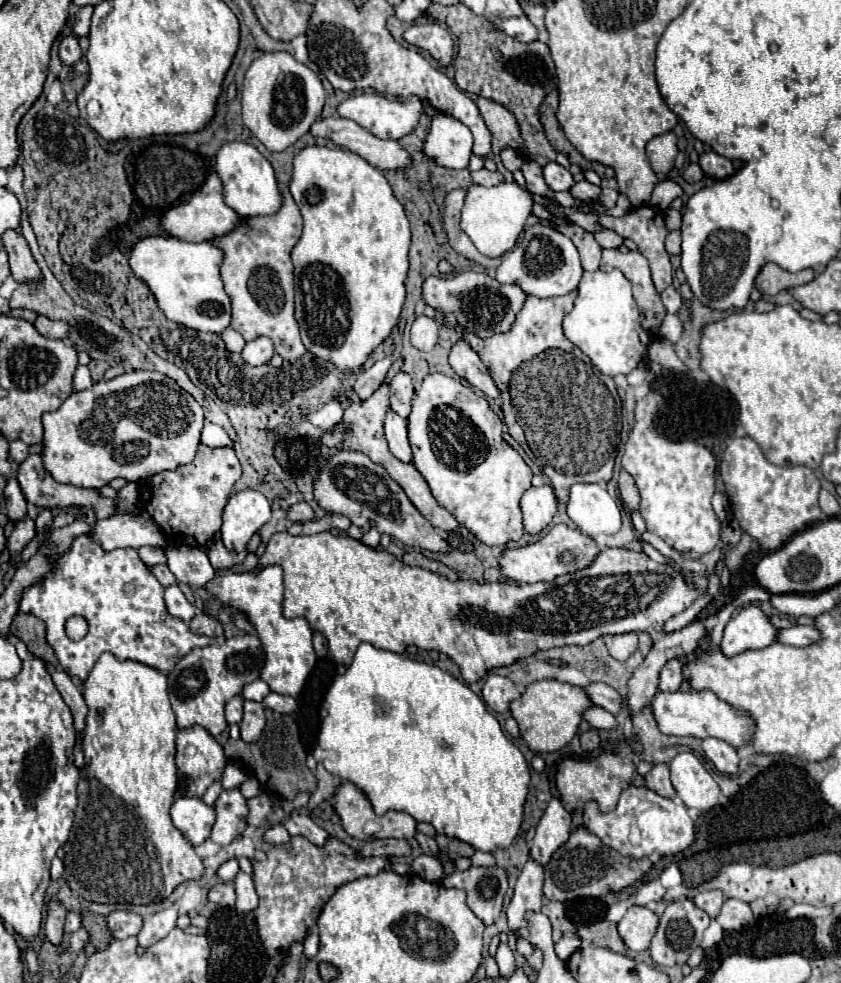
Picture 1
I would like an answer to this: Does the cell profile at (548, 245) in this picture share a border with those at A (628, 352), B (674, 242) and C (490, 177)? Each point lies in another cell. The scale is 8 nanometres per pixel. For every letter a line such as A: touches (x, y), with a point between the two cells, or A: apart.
A: touches (579, 281)
B: apart
C: apart

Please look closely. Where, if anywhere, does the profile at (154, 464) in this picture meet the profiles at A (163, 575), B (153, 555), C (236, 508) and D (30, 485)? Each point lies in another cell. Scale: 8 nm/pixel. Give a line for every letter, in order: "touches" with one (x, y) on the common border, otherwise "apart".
A: apart
B: apart
C: apart
D: touches (61, 481)

